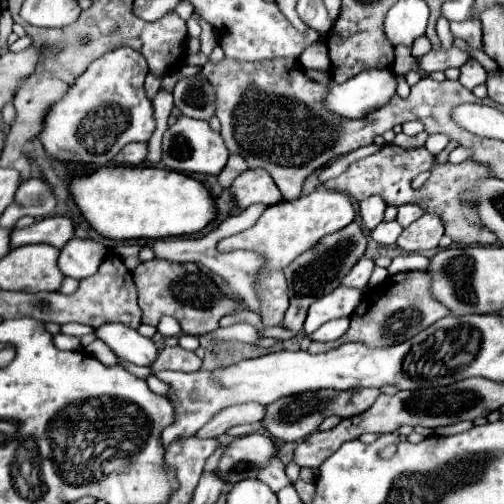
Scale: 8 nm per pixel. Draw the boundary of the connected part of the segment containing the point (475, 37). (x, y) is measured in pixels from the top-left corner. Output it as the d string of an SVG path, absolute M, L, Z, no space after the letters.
M476 19L462 21L462 23L452 21L450 29L452 29L454 37L462 37L470 47L482 49L482 25L480 25L480 21L476 21Z

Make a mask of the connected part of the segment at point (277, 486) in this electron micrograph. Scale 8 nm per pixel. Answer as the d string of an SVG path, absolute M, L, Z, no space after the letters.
M274 459L274 461L270 461L268 465L266 465L266 469L264 471L260 471L260 481L264 481L274 493L276 491L280 491L282 487L286 487L286 485L290 485L290 479L286 477L286 471L284 471L286 467L284 467L284 463L280 461L280 459Z

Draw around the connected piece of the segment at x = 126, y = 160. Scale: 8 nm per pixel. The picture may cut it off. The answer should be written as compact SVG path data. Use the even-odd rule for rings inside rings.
M130 143L130 145L126 145L126 147L116 155L114 161L116 161L118 165L136 167L136 165L142 165L146 151L148 151L146 143Z

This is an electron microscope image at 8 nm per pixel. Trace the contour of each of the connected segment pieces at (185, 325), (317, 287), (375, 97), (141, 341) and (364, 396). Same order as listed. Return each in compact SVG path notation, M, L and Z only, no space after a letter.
M152 259L140 263L138 269L132 271L132 275L138 292L138 303L144 313L142 323L148 325L158 325L160 317L172 315L182 325L182 333L204 335L208 331L218 329L218 321L224 315L230 315L240 309L240 303L236 299L226 297L212 281L212 277L202 273L194 263L172 263Z
M350 223L340 233L324 237L324 241L320 241L312 251L302 253L292 265L288 265L284 269L284 275L290 285L290 307L284 315L282 327L290 329L292 333L300 333L306 319L306 311L314 303L314 299L332 293L340 285L344 275L352 269L352 265L364 255L364 251L366 251L366 237L358 223Z
M368 69L338 85L332 83L324 109L344 119L360 119L386 105L396 95L396 79L390 69Z
M106 323L96 329L96 337L102 339L120 361L130 361L134 365L150 367L158 355L158 349L152 339L142 337L136 329L130 329L122 323Z
M348 389L344 393L336 393L336 391L328 391L328 393L302 393L296 397L284 397L284 401L276 401L276 405L268 405L266 407L266 429L272 437L280 439L280 441L298 441L308 437L310 433L314 433L318 429L318 425L330 417L330 415L338 415L342 419L346 417L354 417L358 413L364 413L368 407L372 407L372 403L376 401L376 397L380 395L380 389Z

